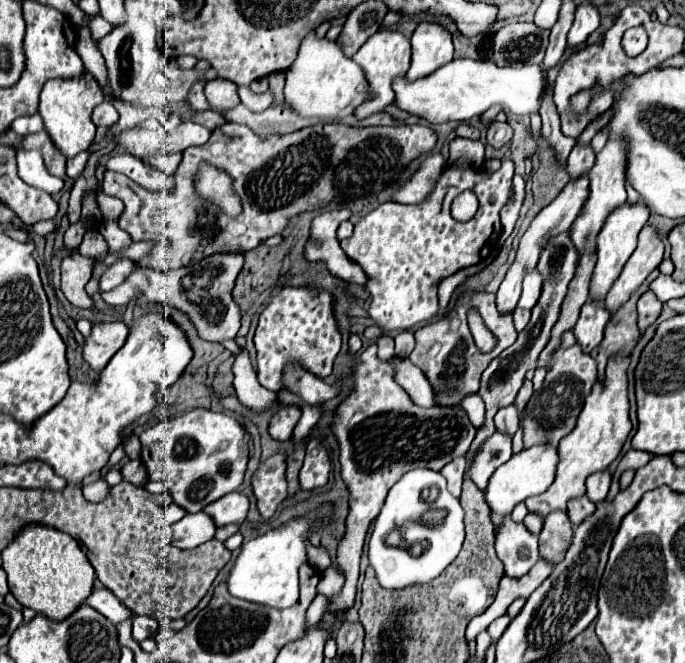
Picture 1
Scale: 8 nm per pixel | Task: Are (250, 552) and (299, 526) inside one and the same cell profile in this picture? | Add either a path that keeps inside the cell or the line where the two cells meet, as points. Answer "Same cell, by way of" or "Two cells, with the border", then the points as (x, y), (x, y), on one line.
Same cell, by way of (276, 542)

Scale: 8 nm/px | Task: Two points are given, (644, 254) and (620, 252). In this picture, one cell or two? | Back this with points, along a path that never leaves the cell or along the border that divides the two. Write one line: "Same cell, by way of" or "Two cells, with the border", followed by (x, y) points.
Two cells, with the border (604, 302), (616, 278), (619, 278), (619, 275), (623, 272), (625, 263), (627, 263), (633, 251), (637, 248), (641, 229), (648, 224)

